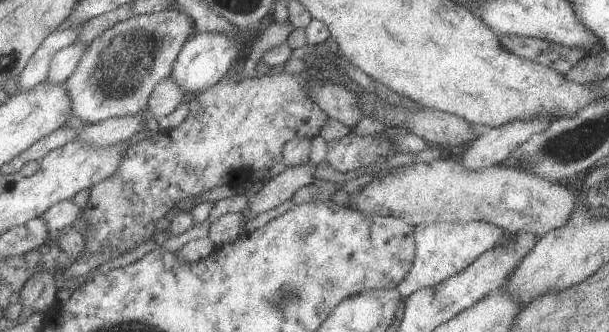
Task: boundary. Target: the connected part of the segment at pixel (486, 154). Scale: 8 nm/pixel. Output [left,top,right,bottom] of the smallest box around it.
[461,119,553,169]

